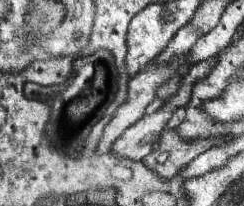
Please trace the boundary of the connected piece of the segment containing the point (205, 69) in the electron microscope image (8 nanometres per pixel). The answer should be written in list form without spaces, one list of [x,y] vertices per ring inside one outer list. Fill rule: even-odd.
[[[215,59],[201,61],[201,63],[193,65],[191,71],[183,77],[179,93],[175,97],[167,99],[167,103],[157,113],[145,115],[135,125],[125,129],[125,133],[113,143],[109,153],[113,157],[125,157],[125,159],[133,159],[133,161],[141,161],[145,155],[149,155],[151,153],[151,145],[159,139],[159,135],[161,135],[163,127],[167,125],[167,121],[171,119],[173,111],[177,107],[185,107],[189,103],[191,85],[197,79],[203,79],[209,73],[209,67],[213,67],[213,65],[215,65]]]

